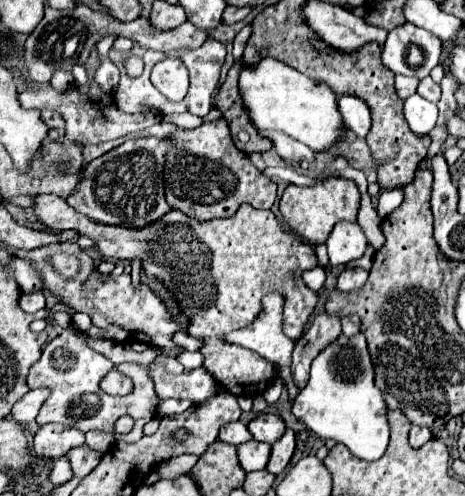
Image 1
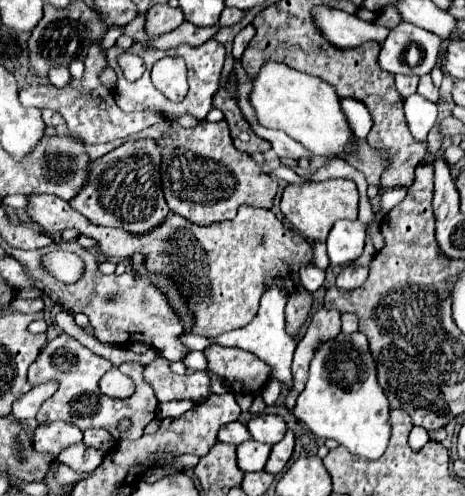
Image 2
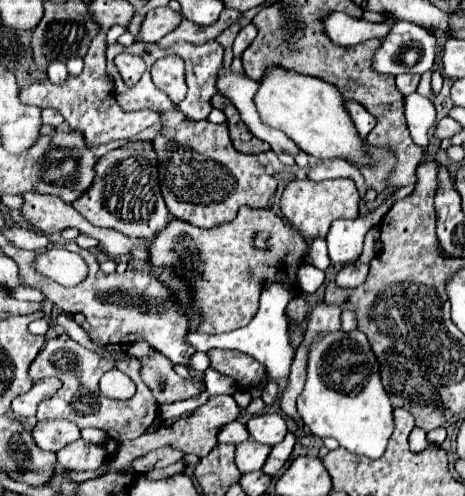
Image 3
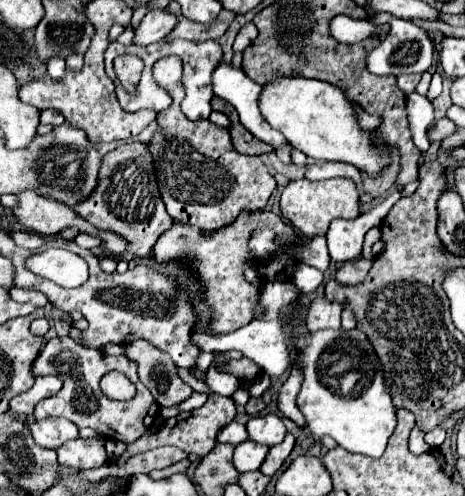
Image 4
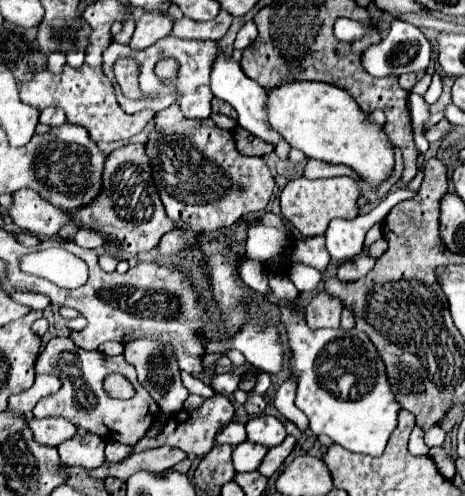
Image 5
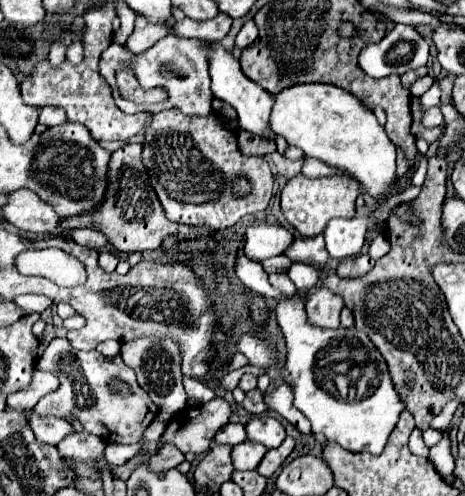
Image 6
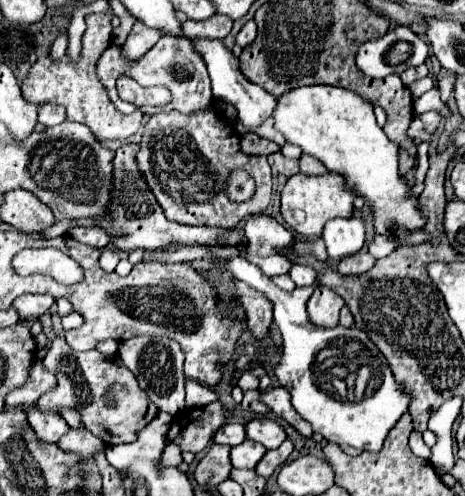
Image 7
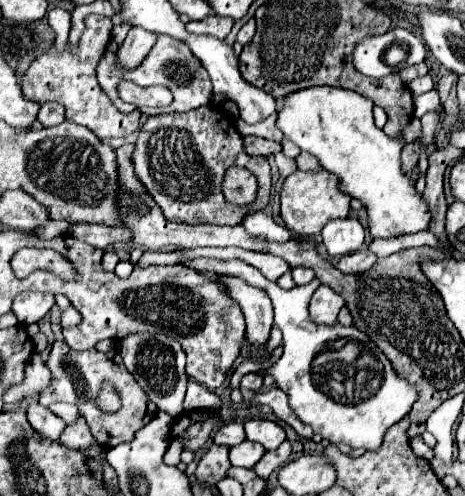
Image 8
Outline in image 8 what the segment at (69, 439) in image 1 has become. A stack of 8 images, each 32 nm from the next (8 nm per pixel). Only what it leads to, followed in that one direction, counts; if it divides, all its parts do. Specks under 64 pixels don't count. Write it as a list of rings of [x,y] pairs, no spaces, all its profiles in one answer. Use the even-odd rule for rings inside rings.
[[[32,402],[28,406],[28,422],[46,440],[58,440],[66,428],[66,422],[62,418],[58,418],[56,414],[52,414],[48,408],[40,406],[38,402]]]

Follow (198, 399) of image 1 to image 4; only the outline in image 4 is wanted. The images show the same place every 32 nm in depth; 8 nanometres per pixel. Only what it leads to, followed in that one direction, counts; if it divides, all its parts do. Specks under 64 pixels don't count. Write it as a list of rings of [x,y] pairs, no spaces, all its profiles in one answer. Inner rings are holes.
[[[134,340],[126,346],[126,356],[138,364],[142,384],[152,392],[160,406],[174,406],[194,394],[194,390],[176,374],[176,364],[146,340]]]

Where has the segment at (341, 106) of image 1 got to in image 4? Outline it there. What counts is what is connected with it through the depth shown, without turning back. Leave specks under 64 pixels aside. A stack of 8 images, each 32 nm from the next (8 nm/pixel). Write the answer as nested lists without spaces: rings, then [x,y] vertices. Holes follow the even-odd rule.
[[[352,104],[354,106],[354,112],[356,112],[356,120],[358,120],[358,124],[360,124],[360,128],[362,130],[372,130],[372,128],[376,128],[382,122],[382,116],[380,114],[368,114],[368,112],[364,112],[358,104]]]

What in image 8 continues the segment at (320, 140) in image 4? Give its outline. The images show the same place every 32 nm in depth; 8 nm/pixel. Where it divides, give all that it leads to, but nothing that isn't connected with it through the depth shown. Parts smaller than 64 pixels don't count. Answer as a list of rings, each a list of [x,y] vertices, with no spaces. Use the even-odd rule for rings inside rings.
[[[332,86],[302,88],[300,92],[282,98],[282,108],[276,112],[276,126],[288,140],[316,156],[328,172],[336,174],[342,192],[362,200],[368,210],[370,232],[374,238],[392,238],[426,230],[430,222],[428,206],[400,168],[402,146],[422,138],[420,118],[412,118],[404,128],[404,138],[396,140],[374,124],[372,106],[374,104],[368,98],[352,90]]]

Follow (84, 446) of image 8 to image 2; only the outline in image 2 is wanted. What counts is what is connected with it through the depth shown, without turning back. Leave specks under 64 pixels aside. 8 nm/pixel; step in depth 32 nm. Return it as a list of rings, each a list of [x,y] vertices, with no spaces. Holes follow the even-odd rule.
[[[74,444],[63,450],[57,460],[66,463],[74,472],[78,474],[90,474],[94,468],[98,468],[98,464],[102,462],[104,452],[90,448],[86,444]]]

